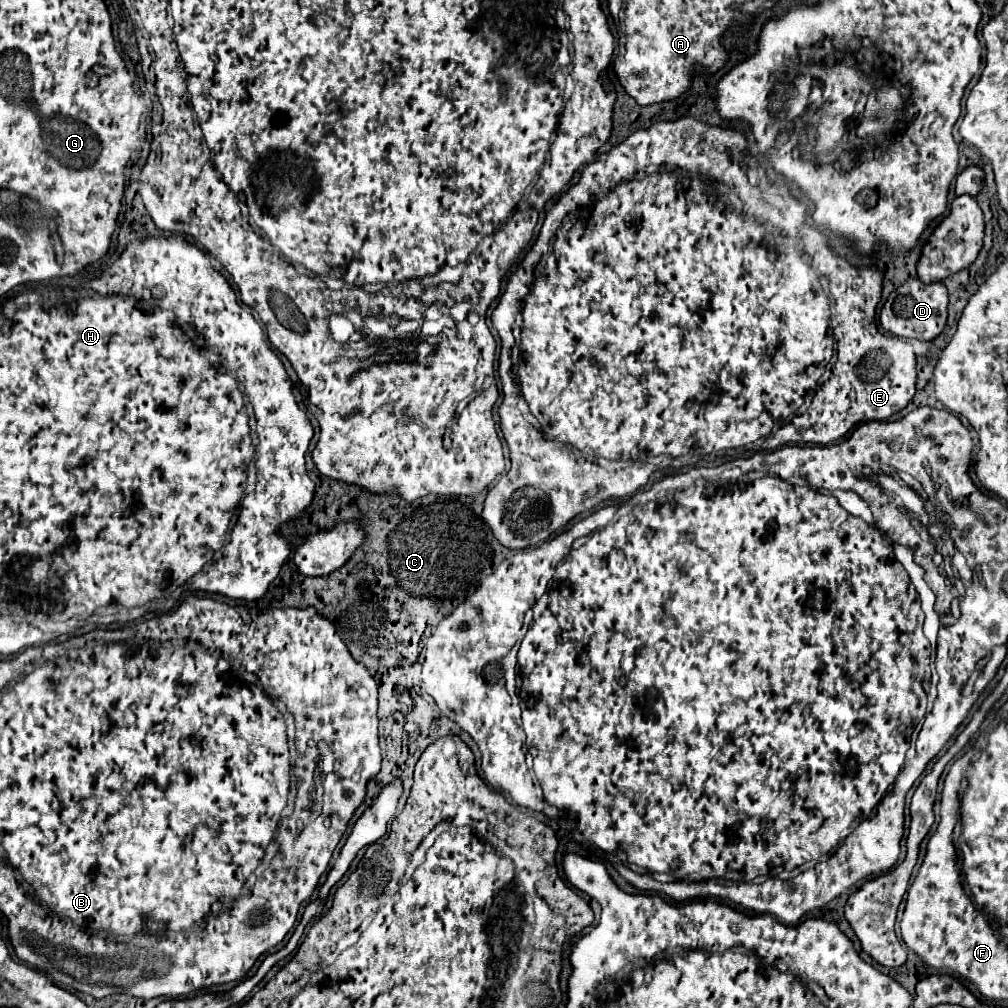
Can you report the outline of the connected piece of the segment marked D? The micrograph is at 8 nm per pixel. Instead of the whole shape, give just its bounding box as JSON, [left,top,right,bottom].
[881,278,947,340]

